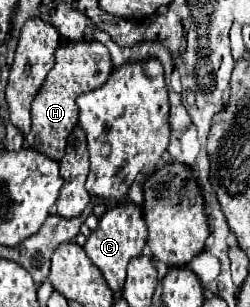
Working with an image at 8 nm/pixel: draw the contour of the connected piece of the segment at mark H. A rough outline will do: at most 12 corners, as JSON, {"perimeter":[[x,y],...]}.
{"perimeter":[[96,40],[62,42],[32,104],[28,146],[60,160],[76,98],[112,72]]}

